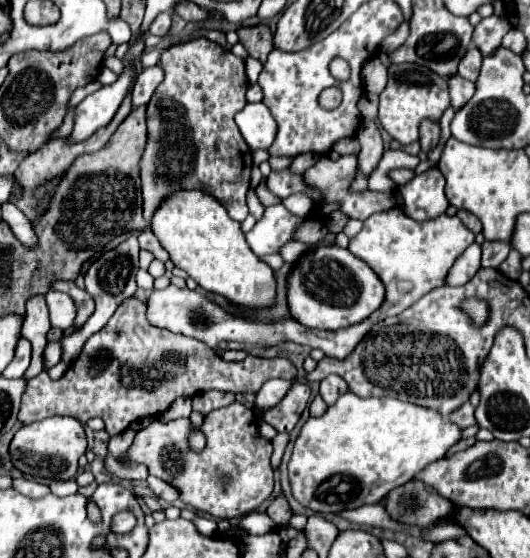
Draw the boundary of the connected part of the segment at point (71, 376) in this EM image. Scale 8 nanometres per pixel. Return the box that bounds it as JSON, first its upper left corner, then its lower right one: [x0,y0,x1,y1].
[18,297,296,435]

